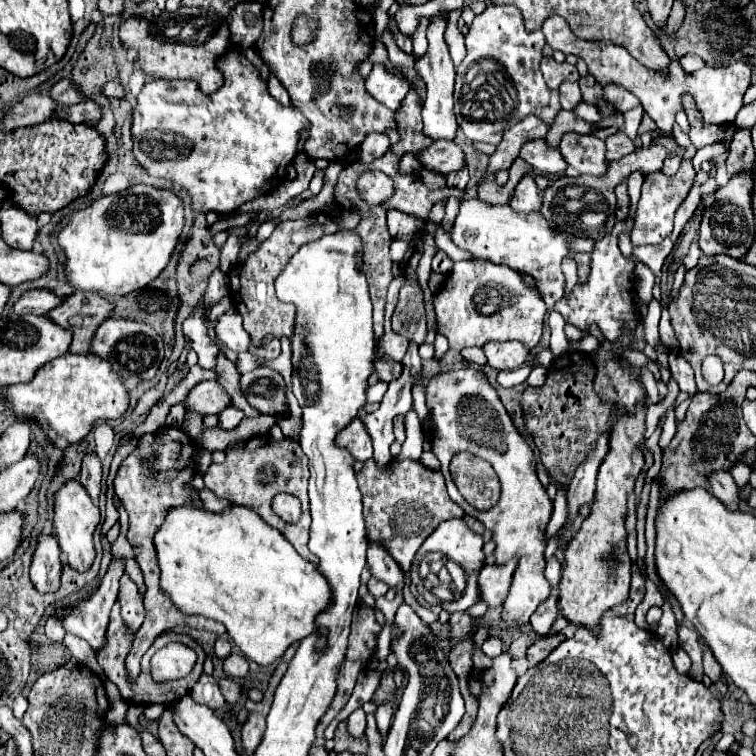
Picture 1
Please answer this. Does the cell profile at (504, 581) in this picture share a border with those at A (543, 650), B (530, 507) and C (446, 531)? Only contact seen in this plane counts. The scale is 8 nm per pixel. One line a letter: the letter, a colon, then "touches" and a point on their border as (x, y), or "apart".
A: apart
B: touches (511, 576)
C: touches (477, 582)

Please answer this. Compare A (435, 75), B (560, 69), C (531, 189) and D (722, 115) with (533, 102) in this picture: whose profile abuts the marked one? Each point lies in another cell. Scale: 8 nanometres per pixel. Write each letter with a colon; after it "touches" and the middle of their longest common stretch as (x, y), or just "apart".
A: touches (454, 98)
B: touches (543, 76)
C: apart
D: touches (543, 35)

